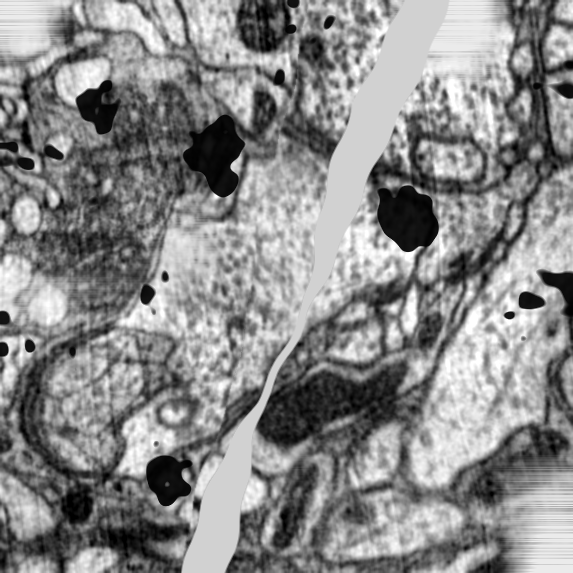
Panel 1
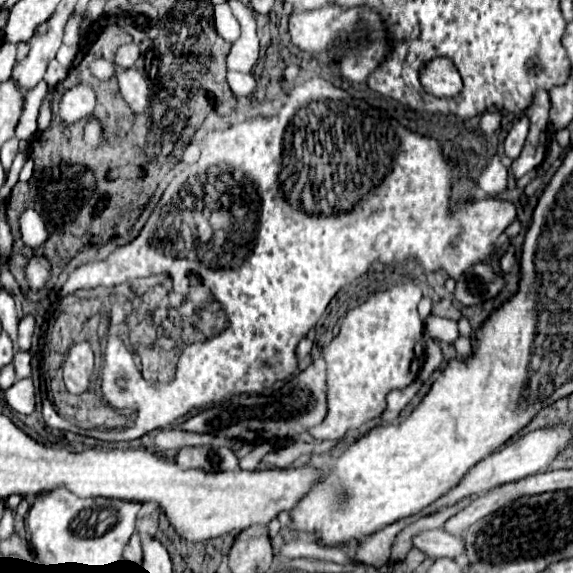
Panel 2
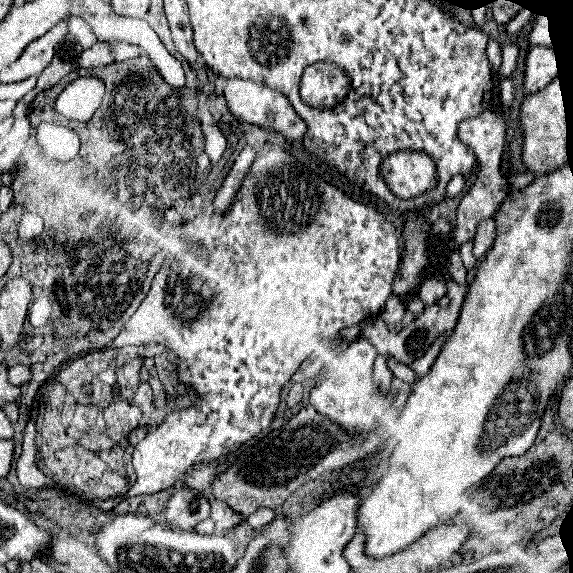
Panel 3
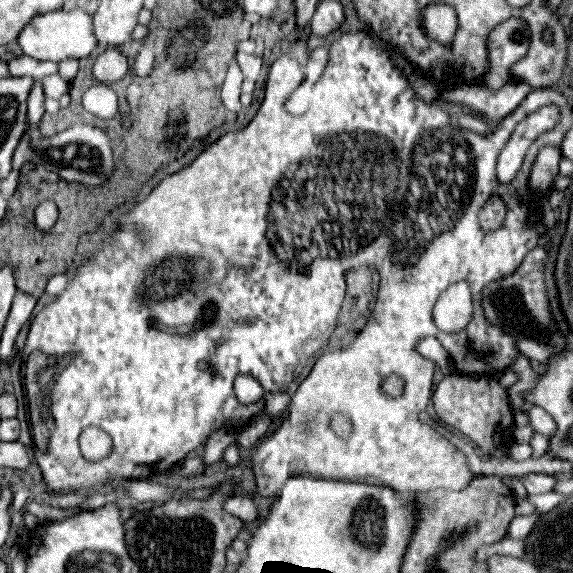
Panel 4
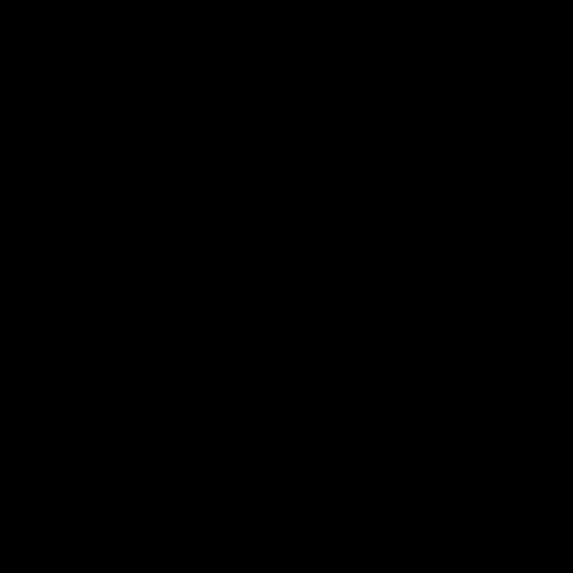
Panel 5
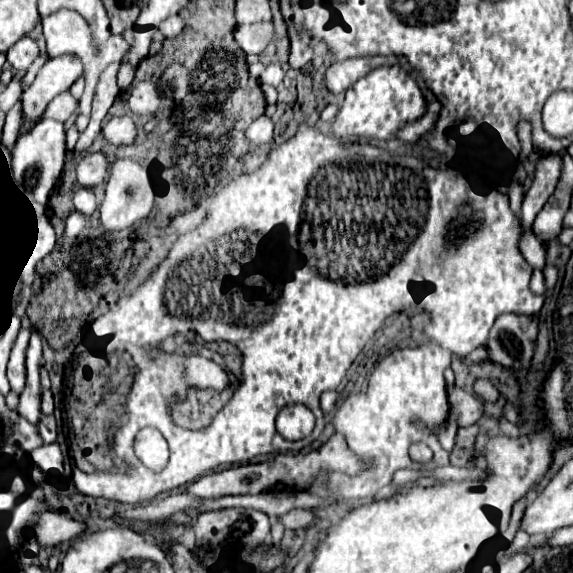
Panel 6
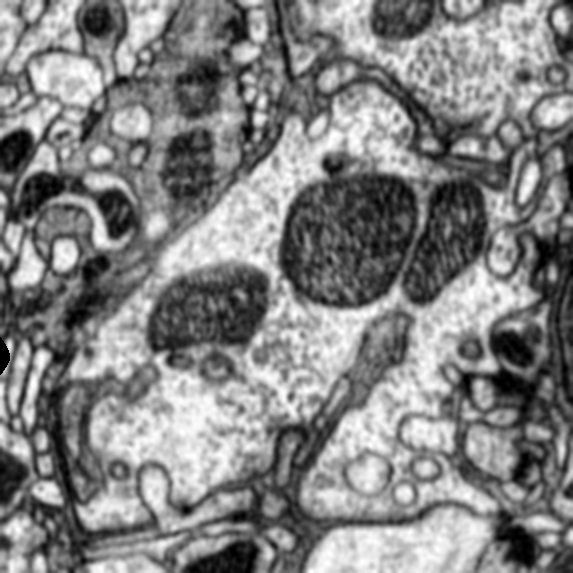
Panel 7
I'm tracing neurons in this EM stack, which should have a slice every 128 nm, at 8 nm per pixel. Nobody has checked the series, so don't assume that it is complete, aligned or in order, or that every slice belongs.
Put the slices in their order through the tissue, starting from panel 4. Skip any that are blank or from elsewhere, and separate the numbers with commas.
4, 7, 6, 2, 3, 1

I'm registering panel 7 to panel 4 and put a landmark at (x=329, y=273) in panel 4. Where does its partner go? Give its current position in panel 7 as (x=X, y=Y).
(x=352, y=321)

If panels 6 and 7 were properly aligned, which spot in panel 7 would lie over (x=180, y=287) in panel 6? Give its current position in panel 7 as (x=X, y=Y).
(x=171, y=312)

